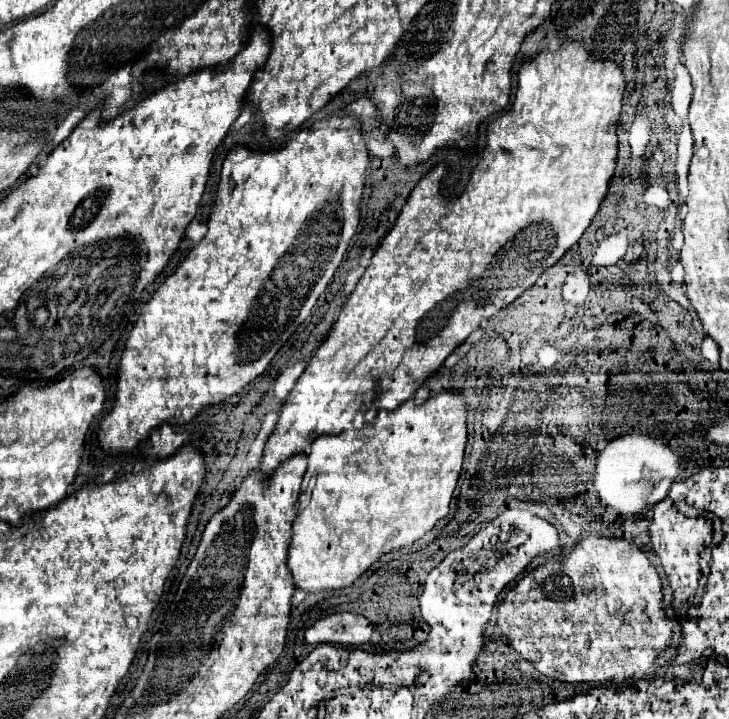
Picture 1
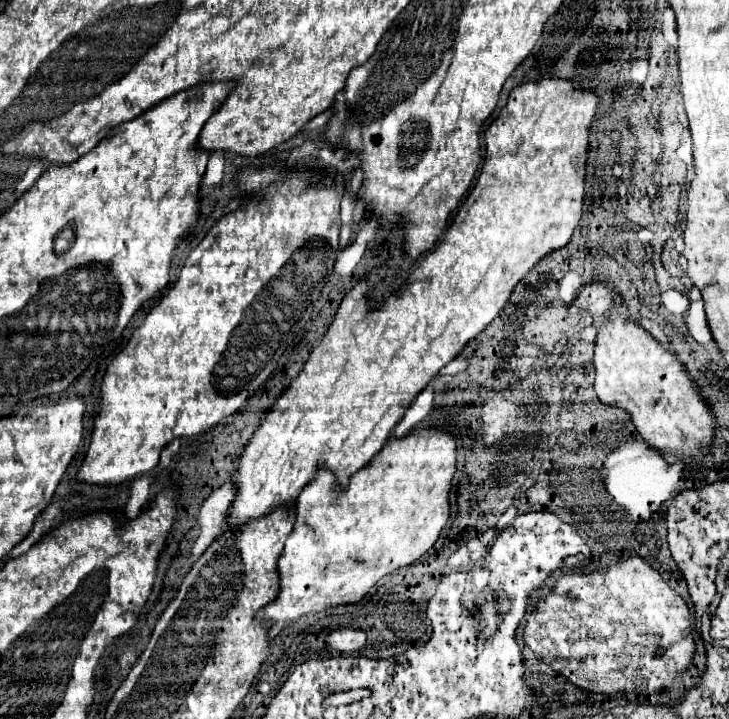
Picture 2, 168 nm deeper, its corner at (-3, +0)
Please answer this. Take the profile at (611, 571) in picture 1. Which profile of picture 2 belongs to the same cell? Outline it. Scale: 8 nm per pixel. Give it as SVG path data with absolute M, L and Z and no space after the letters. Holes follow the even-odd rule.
M638 555L622 557L608 567L586 567L570 575L560 575L546 599L532 605L524 625L524 643L540 661L548 663L576 686L604 695L618 695L618 691L628 687L628 681L630 685L634 681L634 685L644 687L646 695L660 693L672 685L680 671L692 665L694 655L688 605L666 583L662 573Z

